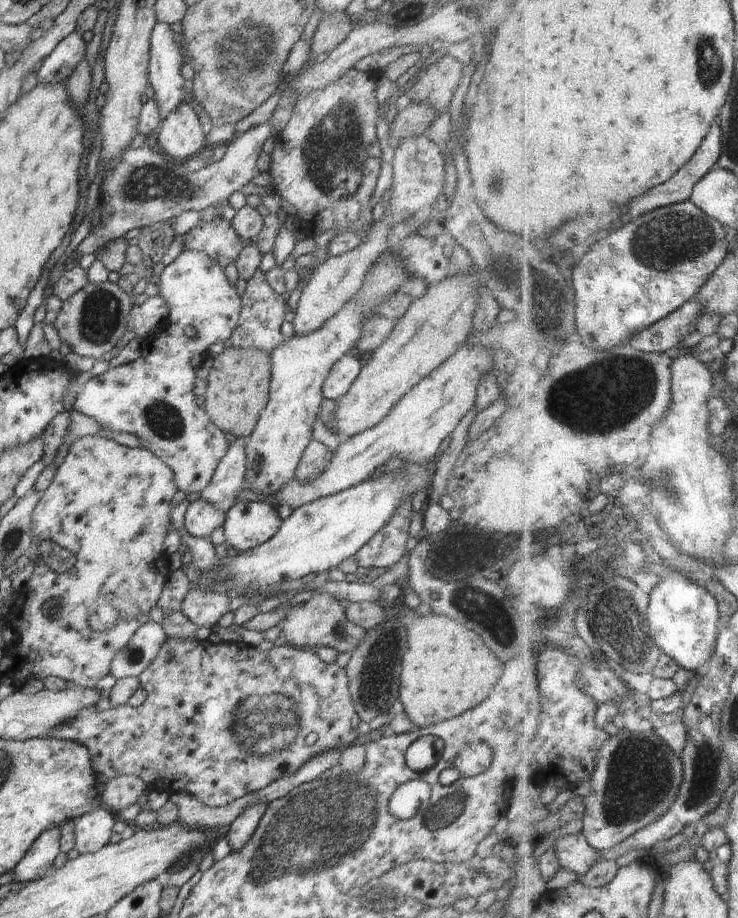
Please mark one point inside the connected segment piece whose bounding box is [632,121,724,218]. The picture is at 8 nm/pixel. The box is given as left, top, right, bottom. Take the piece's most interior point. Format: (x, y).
(680, 188)

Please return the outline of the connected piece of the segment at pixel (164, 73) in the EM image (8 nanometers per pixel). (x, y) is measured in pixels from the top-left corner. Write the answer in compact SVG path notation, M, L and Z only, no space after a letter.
M157 22L150 35L149 62L147 66L148 82L154 90L154 102L158 104L160 122L166 120L166 116L178 108L182 102L184 77L182 77L182 64L187 59L184 57L183 46L174 40L174 31L169 24Z

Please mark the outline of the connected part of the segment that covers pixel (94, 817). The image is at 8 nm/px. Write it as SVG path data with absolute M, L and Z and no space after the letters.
M98 807L73 820L75 849L79 854L98 852L109 844L116 824L114 817L108 809Z

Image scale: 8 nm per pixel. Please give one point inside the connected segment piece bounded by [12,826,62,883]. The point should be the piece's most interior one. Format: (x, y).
(40, 856)

